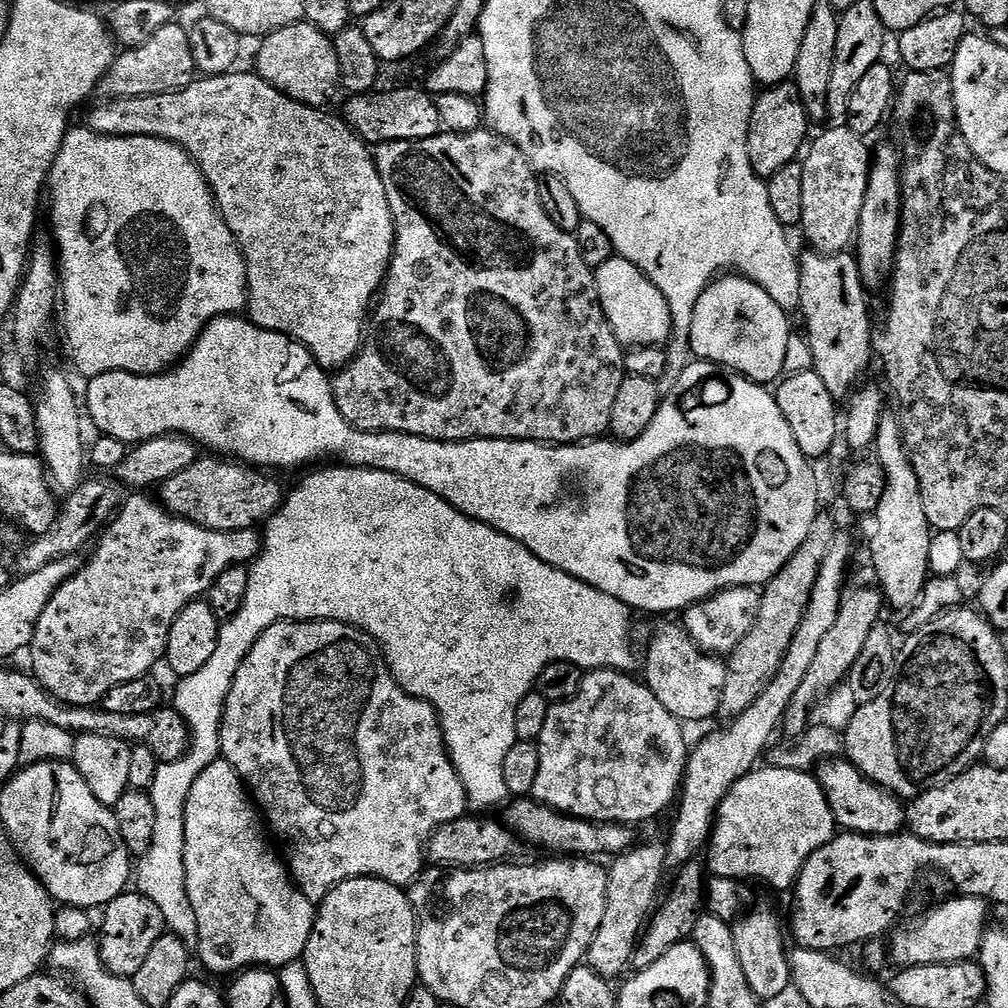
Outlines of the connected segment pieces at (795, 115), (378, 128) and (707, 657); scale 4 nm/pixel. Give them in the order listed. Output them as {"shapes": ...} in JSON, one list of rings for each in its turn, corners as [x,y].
{"shapes":[[[[791,83],[765,87],[757,95],[756,105],[752,108],[752,117],[748,123],[748,153],[757,174],[761,178],[767,178],[793,163],[799,157],[796,155],[808,136],[808,127],[808,111],[804,109],[804,104]]],[[[396,88],[393,92],[377,94],[356,94],[344,104],[343,119],[349,128],[369,146],[390,142],[425,140],[441,135],[438,106],[427,91],[416,88]]],[[[668,624],[652,636],[652,649],[648,656],[652,665],[648,668],[648,689],[682,722],[708,720],[715,717],[722,702],[722,686],[726,686],[727,663],[709,653],[700,651],[683,627]]]]}

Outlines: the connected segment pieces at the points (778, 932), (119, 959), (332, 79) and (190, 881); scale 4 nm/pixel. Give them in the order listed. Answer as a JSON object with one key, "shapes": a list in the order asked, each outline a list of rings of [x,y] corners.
{"shapes":[[[[760,908],[757,912],[749,911],[732,924],[734,950],[738,953],[738,962],[746,974],[746,982],[750,982],[750,990],[762,1002],[776,1000],[787,988],[793,987],[792,962],[789,945],[784,945],[786,928],[780,925],[780,916],[768,908]]],[[[125,890],[107,904],[102,915],[104,921],[98,924],[98,943],[104,968],[115,976],[136,976],[138,969],[146,963],[154,942],[166,934],[162,910],[158,910],[158,906],[154,906],[154,902],[139,890]]],[[[300,21],[269,33],[261,39],[254,65],[257,75],[275,89],[300,104],[325,107],[335,88],[339,87],[340,67],[335,41],[308,21]]],[[[223,758],[206,766],[206,770],[198,774],[198,782],[194,782],[186,802],[184,857],[188,901],[190,906],[194,906],[194,914],[198,918],[198,946],[195,951],[200,955],[205,970],[216,976],[231,977],[254,968],[279,970],[287,964],[297,963],[306,950],[317,909],[296,887],[285,861],[275,847],[272,849],[268,845],[268,840],[270,836],[262,823],[261,813],[250,799],[250,793],[234,766]]]]}

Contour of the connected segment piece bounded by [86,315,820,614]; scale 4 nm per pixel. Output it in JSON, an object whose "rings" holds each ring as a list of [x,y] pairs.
{"rings":[[[217,316],[204,328],[204,333],[196,339],[196,345],[188,351],[187,356],[171,370],[159,376],[135,376],[132,372],[107,372],[101,376],[91,377],[88,384],[88,404],[86,400],[86,416],[96,423],[96,432],[105,436],[113,436],[123,444],[135,446],[144,440],[153,440],[159,436],[186,436],[196,441],[201,449],[215,454],[220,458],[235,460],[261,470],[276,470],[272,468],[300,468],[303,464],[312,464],[315,460],[324,460],[327,456],[337,456],[337,461],[354,468],[380,468],[383,472],[392,472],[395,476],[406,478],[450,502],[460,512],[471,516],[473,520],[482,522],[510,538],[514,542],[522,542],[526,550],[530,550],[542,562],[560,568],[566,574],[586,582],[591,588],[599,592],[610,594],[618,598],[629,608],[640,612],[676,612],[683,613],[684,609],[699,604],[701,600],[708,600],[728,588],[756,588],[769,584],[778,575],[802,542],[806,542],[806,534],[810,534],[810,522],[818,515],[816,508],[820,504],[820,488],[816,485],[816,476],[812,473],[813,465],[808,457],[798,450],[798,442],[794,442],[794,434],[790,434],[790,425],[786,418],[782,418],[782,410],[778,410],[775,395],[765,385],[756,384],[747,380],[736,372],[718,364],[709,364],[707,360],[696,360],[689,363],[688,368],[678,378],[678,382],[667,389],[666,395],[658,406],[658,414],[654,414],[654,422],[646,426],[646,430],[636,440],[621,442],[615,438],[597,438],[582,444],[565,444],[563,446],[549,446],[537,444],[535,440],[461,440],[449,442],[447,440],[428,440],[424,436],[410,436],[401,432],[363,432],[352,428],[350,422],[338,410],[332,393],[332,381],[329,373],[319,366],[304,368],[296,372],[296,364],[284,360],[280,355],[285,352],[292,356],[298,352],[297,345],[281,332],[267,332],[253,324],[247,318],[235,316]]]}

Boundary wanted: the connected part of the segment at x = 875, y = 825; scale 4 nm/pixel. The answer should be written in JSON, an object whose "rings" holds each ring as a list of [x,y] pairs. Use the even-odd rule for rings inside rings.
{"rings":[[[837,758],[827,761],[815,769],[814,775],[826,794],[826,802],[830,802],[837,825],[843,831],[857,832],[863,836],[894,836],[905,827],[905,801],[862,775],[851,760]]]}

